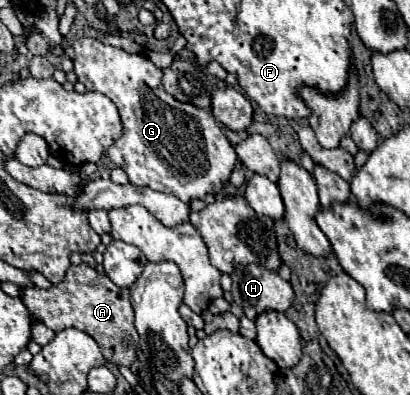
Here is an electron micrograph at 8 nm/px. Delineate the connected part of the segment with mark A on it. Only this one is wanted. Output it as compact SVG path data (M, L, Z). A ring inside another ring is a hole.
M84 263L72 265L64 281L52 285L52 289L40 289L40 287L22 289L22 301L28 307L28 311L44 325L48 325L52 331L60 331L66 327L80 329L98 343L106 361L130 367L132 361L136 359L138 339L126 339L126 323L134 325L134 311L128 297L130 297L128 289L112 285L108 277L100 275L96 269L90 269Z

